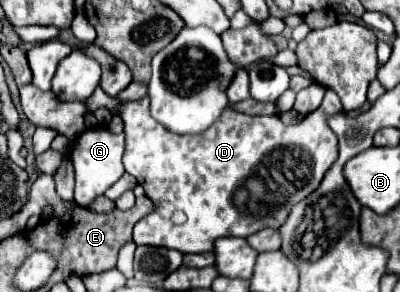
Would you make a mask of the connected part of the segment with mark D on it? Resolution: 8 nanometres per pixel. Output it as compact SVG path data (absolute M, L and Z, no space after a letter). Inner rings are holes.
M101 87L93 91L93 95L85 101L85 107L89 113L105 107L113 115L119 115L123 119L123 133L125 133L125 155L123 165L125 171L131 173L137 183L143 185L145 195L155 203L155 211L151 215L145 215L133 231L133 241L137 245L155 245L155 247L167 247L177 249L181 253L201 253L201 251L213 251L213 243L217 237L249 237L265 227L279 229L289 213L291 207L299 201L303 201L307 195L311 195L329 167L337 159L337 137L327 127L327 117L331 113L341 113L341 103L337 95L326 89L321 105L309 113L301 123L297 125L283 125L277 115L265 115L265 117L251 117L237 111L223 111L219 119L203 133L199 135L175 135L167 131L159 121L151 119L147 97L139 101L119 101L117 97L109 97L103 93ZM279 149L297 149L301 155L305 155L305 187L297 187L295 183L287 181L281 171L275 171L275 153Z

